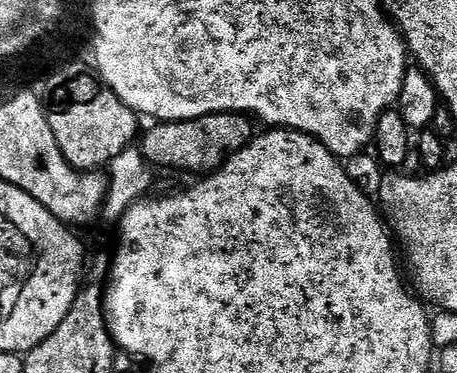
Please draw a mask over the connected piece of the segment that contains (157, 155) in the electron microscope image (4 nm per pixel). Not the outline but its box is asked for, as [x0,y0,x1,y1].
[138,112,254,174]

